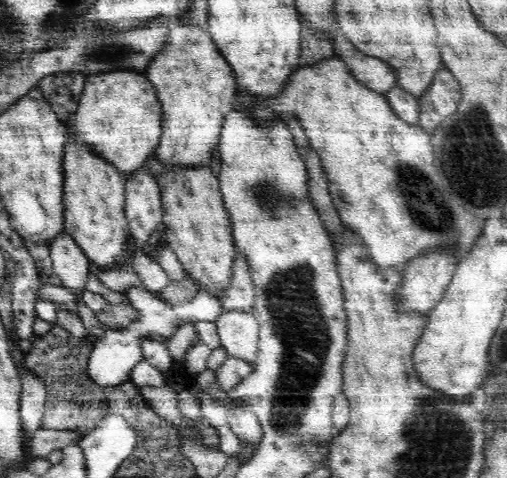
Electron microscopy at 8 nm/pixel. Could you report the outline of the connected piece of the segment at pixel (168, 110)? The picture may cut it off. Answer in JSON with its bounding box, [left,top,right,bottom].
[146,21,236,168]

